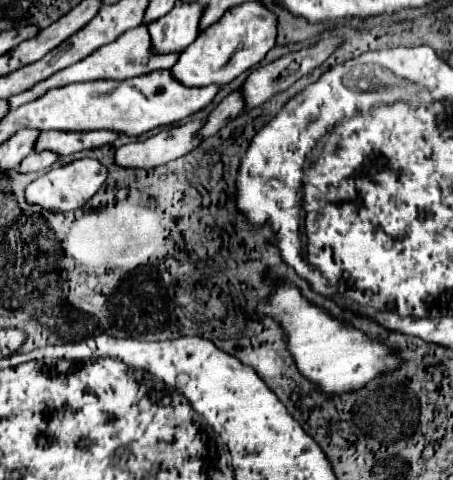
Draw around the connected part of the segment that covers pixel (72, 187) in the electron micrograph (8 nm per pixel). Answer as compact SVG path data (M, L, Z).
M81 158L75 162L69 162L65 166L53 168L49 172L45 172L43 176L39 176L37 180L33 180L27 190L25 196L29 202L45 206L45 210L53 210L53 212L69 212L69 210L77 210L83 204L87 204L91 200L91 196L101 188L101 184L107 178L107 168L95 160L95 158Z

